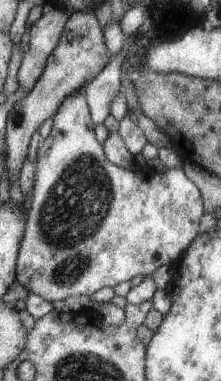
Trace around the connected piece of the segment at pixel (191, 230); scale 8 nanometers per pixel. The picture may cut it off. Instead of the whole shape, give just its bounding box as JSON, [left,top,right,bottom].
[16,89,205,301]

